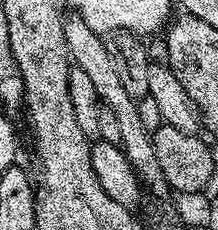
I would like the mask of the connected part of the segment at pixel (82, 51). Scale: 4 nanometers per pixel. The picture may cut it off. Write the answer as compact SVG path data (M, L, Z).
M73 16L70 19L65 22L65 39L72 65L83 68L83 73L95 84L95 92L99 92L101 104L111 108L111 112L115 112L115 120L119 124L121 151L133 165L133 170L137 173L138 178L148 189L150 186L155 193L166 193L165 177L159 168L159 160L155 160L152 133L147 128L143 128L143 120L139 116L137 107L138 99L133 98L131 92L123 89L119 75L115 73L115 64L112 63L111 56L105 47L105 38L91 28L87 28L87 24L81 22L80 17Z

